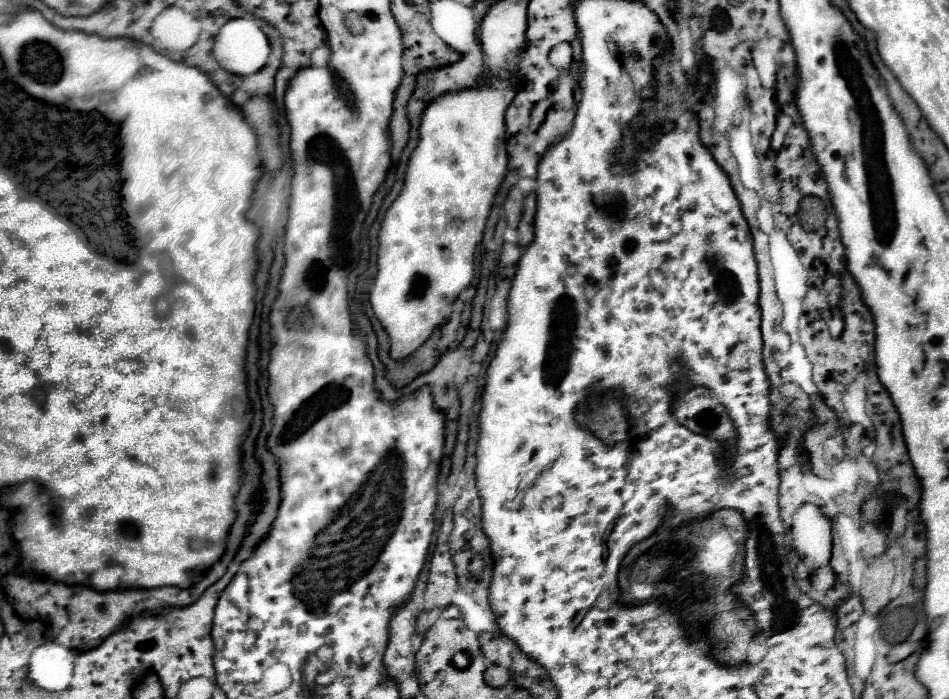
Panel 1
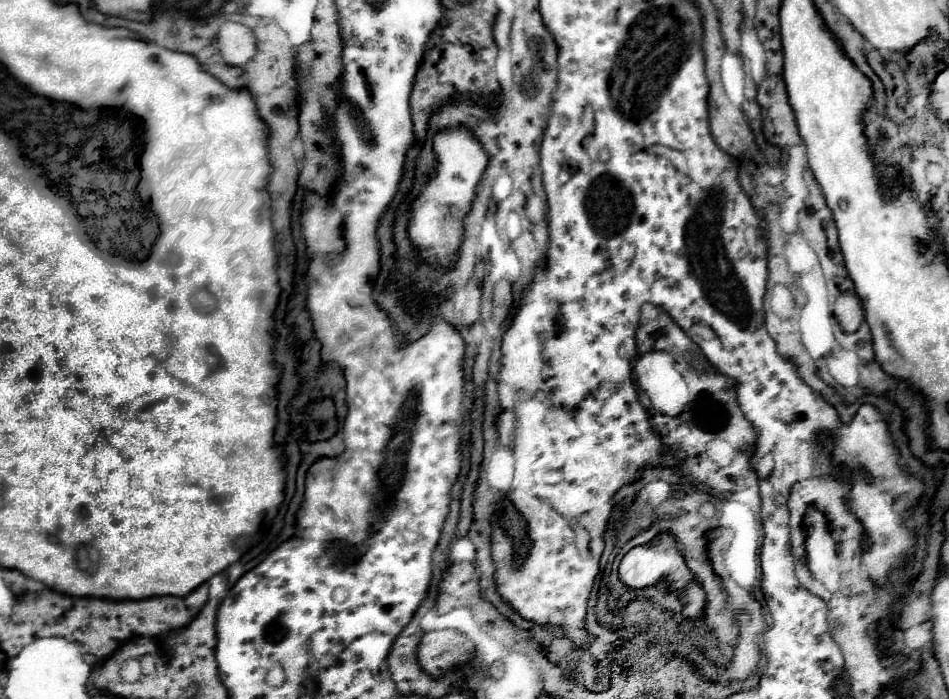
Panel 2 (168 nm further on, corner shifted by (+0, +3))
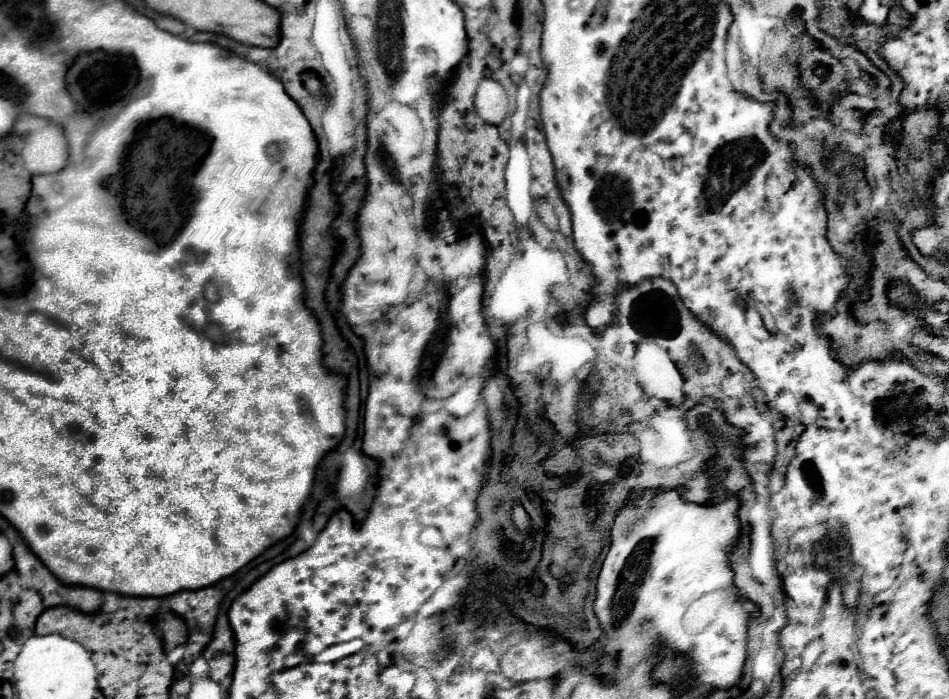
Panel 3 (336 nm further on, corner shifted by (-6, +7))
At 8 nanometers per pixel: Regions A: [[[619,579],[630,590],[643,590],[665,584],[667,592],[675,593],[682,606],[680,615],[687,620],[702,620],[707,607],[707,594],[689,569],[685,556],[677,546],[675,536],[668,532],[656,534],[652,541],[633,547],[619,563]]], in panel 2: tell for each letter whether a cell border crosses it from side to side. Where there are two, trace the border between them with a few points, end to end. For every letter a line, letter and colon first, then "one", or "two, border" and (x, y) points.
A: one

